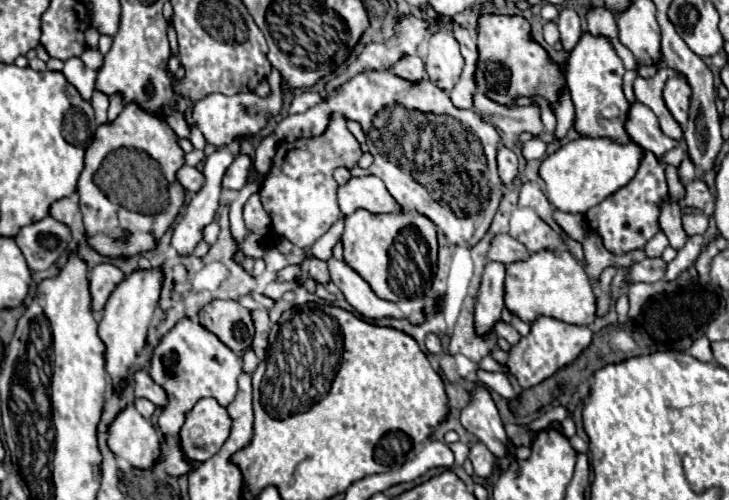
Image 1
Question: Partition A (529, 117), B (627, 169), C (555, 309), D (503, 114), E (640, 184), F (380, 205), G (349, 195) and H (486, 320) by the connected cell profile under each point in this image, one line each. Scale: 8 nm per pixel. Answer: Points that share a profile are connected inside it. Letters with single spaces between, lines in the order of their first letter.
A D
B
C
E
F G
H

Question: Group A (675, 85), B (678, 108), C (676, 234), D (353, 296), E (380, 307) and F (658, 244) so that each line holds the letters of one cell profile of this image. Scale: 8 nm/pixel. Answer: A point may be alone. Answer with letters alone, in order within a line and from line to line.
A B
C
D E
F

